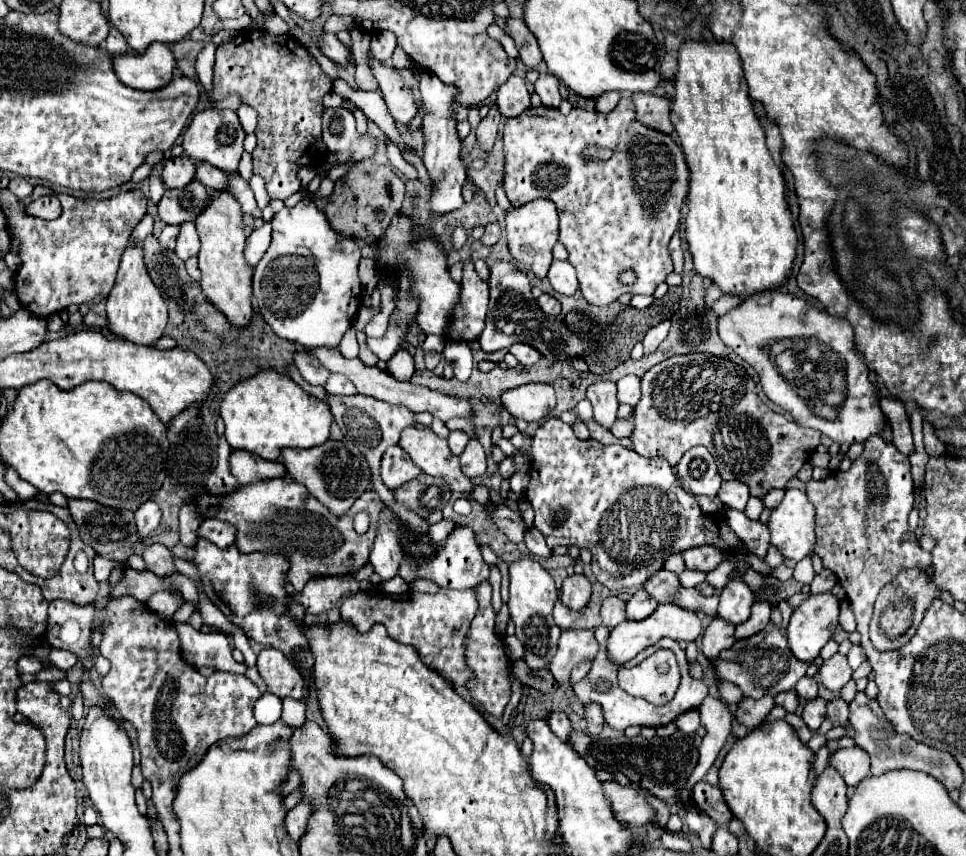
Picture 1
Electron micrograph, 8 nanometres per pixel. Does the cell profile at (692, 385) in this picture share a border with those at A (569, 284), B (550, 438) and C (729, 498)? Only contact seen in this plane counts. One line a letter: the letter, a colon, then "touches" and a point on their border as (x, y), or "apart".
A: apart
B: touches (654, 457)
C: touches (741, 482)

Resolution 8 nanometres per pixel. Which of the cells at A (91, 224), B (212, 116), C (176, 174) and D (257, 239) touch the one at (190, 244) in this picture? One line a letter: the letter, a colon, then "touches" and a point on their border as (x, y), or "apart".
A: apart
B: apart
C: apart
D: apart

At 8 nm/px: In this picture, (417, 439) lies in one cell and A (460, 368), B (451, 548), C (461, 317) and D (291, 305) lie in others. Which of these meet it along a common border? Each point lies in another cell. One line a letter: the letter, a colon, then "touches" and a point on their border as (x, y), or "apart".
A: apart
B: apart
C: apart
D: apart

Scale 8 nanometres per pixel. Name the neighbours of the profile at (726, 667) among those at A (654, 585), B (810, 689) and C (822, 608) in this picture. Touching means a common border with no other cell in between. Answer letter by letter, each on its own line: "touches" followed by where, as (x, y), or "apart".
A: apart
B: touches (797, 682)
C: touches (792, 652)

